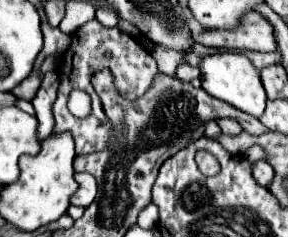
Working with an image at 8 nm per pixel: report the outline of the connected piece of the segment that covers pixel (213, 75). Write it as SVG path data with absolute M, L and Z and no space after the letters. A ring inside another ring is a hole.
M223 51L215 55L205 55L199 63L201 69L201 87L215 99L221 99L225 103L231 103L233 107L253 115L261 117L265 111L265 89L259 79L259 71L253 67L253 63L247 59L247 55L239 51Z

